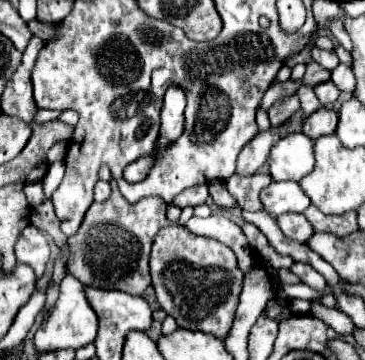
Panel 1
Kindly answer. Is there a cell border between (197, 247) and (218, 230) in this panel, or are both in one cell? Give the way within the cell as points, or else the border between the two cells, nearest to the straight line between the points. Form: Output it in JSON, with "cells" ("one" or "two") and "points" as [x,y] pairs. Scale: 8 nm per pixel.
{"cells":"two","points":[[185,226],[196,236],[217,240],[229,246],[229,249],[236,254],[242,272],[246,274]]}

